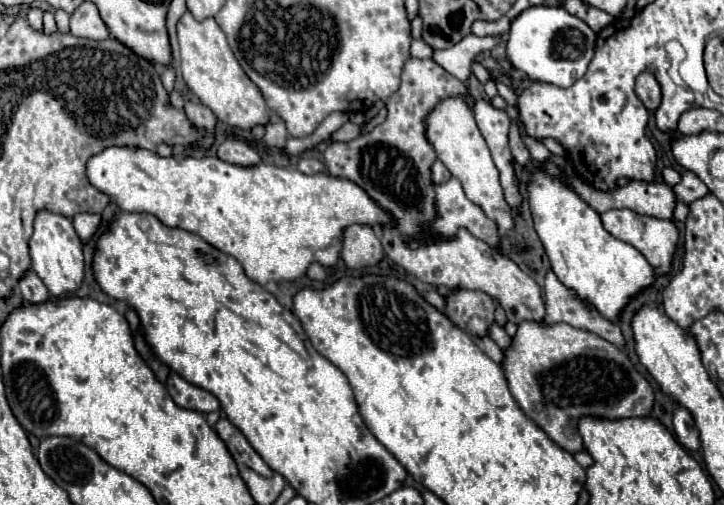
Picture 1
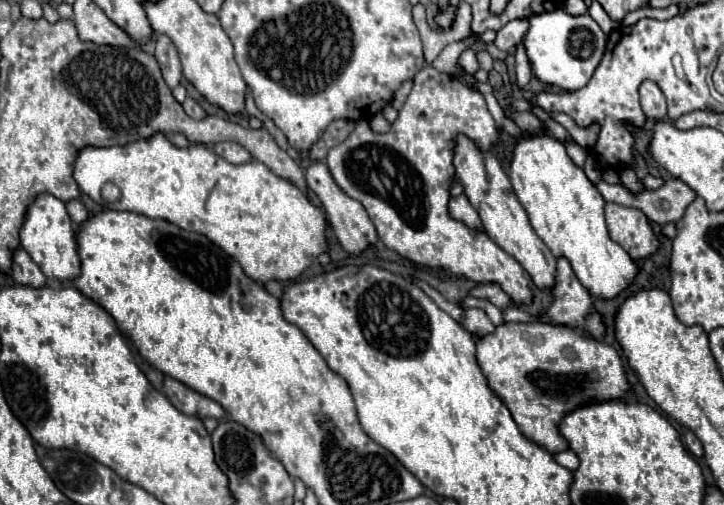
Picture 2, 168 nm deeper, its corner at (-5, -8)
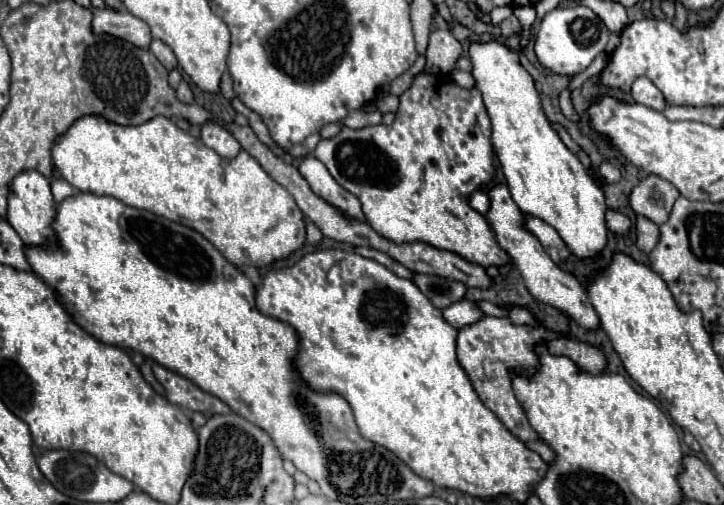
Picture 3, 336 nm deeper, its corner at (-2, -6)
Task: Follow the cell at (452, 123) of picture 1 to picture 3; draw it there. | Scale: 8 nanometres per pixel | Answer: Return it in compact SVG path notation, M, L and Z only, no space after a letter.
M496 185L492 191L488 191L488 197L490 197L490 211L486 213L486 219L488 219L488 223L492 225L492 229L496 233L496 241L512 257L514 265L518 267L530 295L536 297L538 301L546 303L546 305L552 305L552 307L560 309L562 313L572 317L572 321L576 321L578 325L582 325L582 327L586 327L590 331L598 329L600 319L598 319L598 315L596 315L584 287L580 285L580 281L572 273L560 269L548 257L544 247L540 247L540 241L530 231L524 229L524 215L520 213L518 205L512 201L508 187L506 185Z

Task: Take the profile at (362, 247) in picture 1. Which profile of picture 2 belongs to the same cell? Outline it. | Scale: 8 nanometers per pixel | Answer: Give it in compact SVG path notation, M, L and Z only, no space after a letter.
M313 161L313 163L307 167L307 171L305 171L305 181L307 181L307 187L319 197L323 209L325 209L327 215L329 215L329 223L331 223L331 227L333 227L333 231L335 231L339 243L341 243L341 247L343 247L347 253L359 255L359 253L363 253L365 249L369 249L371 245L377 245L379 237L377 237L375 225L371 223L367 211L363 209L363 205L361 205L359 201L347 197L347 195L337 187L337 183L333 181L333 177L331 177L331 173L329 173L329 169L327 169L325 163Z

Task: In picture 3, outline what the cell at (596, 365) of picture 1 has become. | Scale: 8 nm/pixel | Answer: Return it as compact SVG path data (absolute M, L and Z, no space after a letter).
M484 315L476 323L458 329L456 357L458 357L460 367L466 371L468 379L470 379L474 391L478 393L478 397L482 399L482 403L506 425L506 429L514 437L518 435L520 441L534 441L534 439L538 439L538 435L530 427L522 405L516 401L516 395L514 395L512 383L510 383L510 369L514 369L516 373L532 375L538 367L538 357L534 353L534 345L540 341L548 343L550 353L568 355L574 363L578 363L588 373L602 373L606 367L606 359L596 347L568 339L564 335L556 335L544 327L532 329L532 327L524 327L524 325L512 325L510 319L506 319L506 317Z

